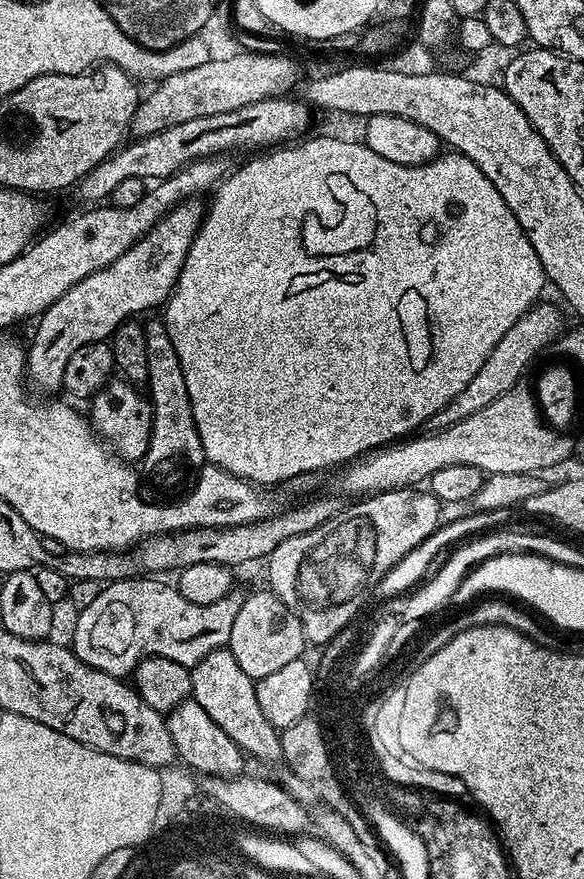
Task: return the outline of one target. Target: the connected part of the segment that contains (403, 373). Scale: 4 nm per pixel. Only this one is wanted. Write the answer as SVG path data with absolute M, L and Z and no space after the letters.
M336 136L308 139L257 155L257 160L233 171L215 189L216 197L212 205L207 205L178 282L162 308L164 329L170 334L170 342L174 342L178 362L182 362L182 378L186 378L205 461L261 486L283 485L303 472L323 473L324 468L347 465L377 448L411 437L419 424L427 425L430 417L448 405L482 370L490 350L498 346L498 338L531 310L541 299L540 291L546 288L544 267L538 262L538 254L534 254L534 246L530 246L530 238L518 226L510 206L502 202L502 194L494 190L494 182L470 158L452 150L449 156L441 154L429 164L398 166L398 162L374 154L363 142L355 144Z

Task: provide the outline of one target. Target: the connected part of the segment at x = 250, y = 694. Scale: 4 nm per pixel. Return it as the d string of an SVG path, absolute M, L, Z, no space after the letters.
M226 646L214 650L210 654L206 654L206 658L202 658L202 662L198 662L191 668L192 673L192 695L191 699L198 702L198 706L202 706L202 710L206 710L206 714L210 714L210 718L214 718L214 722L218 722L218 726L222 726L225 734L230 734L230 738L234 738L234 742L240 747L240 751L245 757L261 760L264 764L275 765L282 757L282 746L280 745L280 732L270 722L266 722L266 714L262 714L262 706L258 706L258 694L256 693L256 681L251 680L246 674L246 670L242 670L242 666L238 666L238 662L234 659L234 654Z

